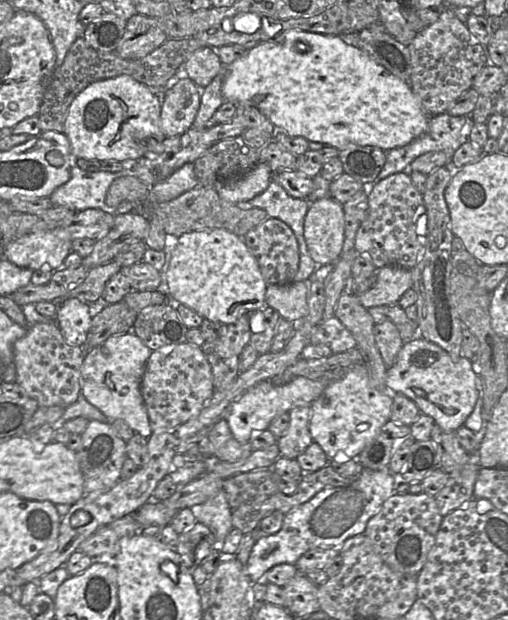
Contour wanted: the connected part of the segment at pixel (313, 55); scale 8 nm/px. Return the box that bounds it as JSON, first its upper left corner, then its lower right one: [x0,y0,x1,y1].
[222,29,430,151]

